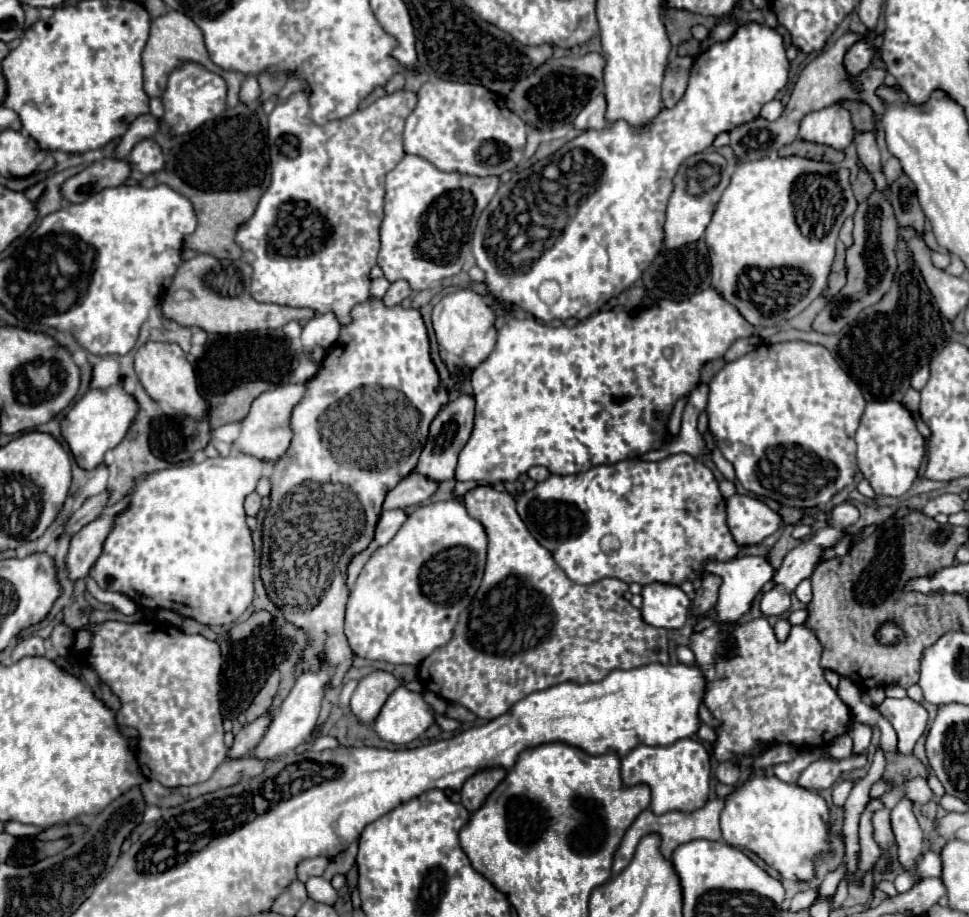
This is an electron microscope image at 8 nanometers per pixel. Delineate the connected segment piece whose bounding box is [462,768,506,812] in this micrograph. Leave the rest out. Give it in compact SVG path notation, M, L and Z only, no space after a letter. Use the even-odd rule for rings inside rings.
M488 768L488 770L480 770L476 772L472 778L468 778L468 782L464 782L462 786L462 804L468 812L478 810L486 796L504 780L506 770L504 768Z

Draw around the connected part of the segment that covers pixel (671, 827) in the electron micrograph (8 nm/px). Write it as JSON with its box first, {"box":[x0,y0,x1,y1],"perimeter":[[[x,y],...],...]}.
{"box":[612,800,724,876],"perimeter":[[[712,800],[712,802],[706,802],[702,808],[694,810],[694,812],[680,812],[680,810],[674,810],[674,812],[666,812],[662,816],[654,814],[652,810],[642,810],[638,814],[638,818],[632,822],[632,826],[626,830],[616,854],[614,854],[614,862],[612,862],[612,876],[618,874],[618,870],[624,870],[624,866],[628,866],[628,862],[632,860],[632,854],[640,842],[642,836],[650,834],[650,832],[658,832],[662,836],[662,854],[666,858],[670,858],[670,854],[674,852],[676,846],[680,844],[686,844],[690,840],[698,840],[698,838],[704,838],[704,840],[720,840],[722,834],[720,834],[720,826],[718,826],[718,816],[720,816],[720,810],[724,806],[724,800]]]}

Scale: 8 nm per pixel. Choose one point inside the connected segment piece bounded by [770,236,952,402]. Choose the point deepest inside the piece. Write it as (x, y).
(880, 356)

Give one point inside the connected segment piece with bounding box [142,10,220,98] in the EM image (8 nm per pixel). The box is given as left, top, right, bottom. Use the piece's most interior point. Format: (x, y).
(174, 38)

